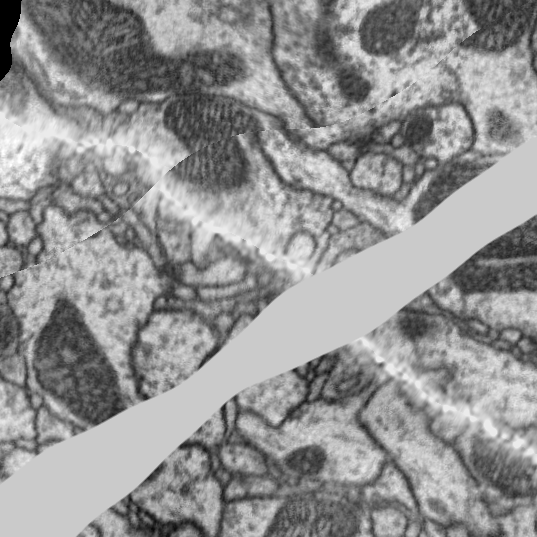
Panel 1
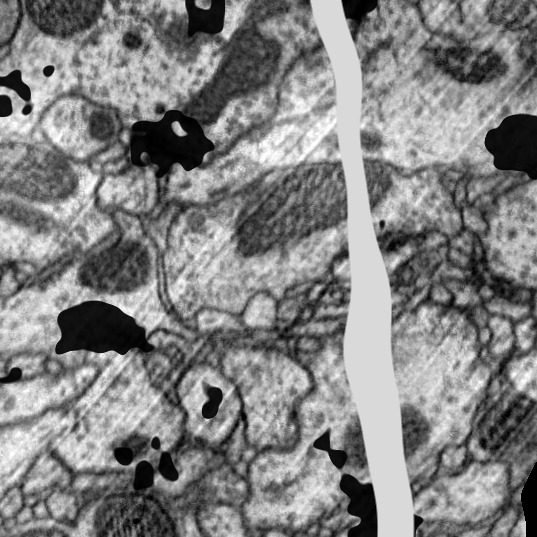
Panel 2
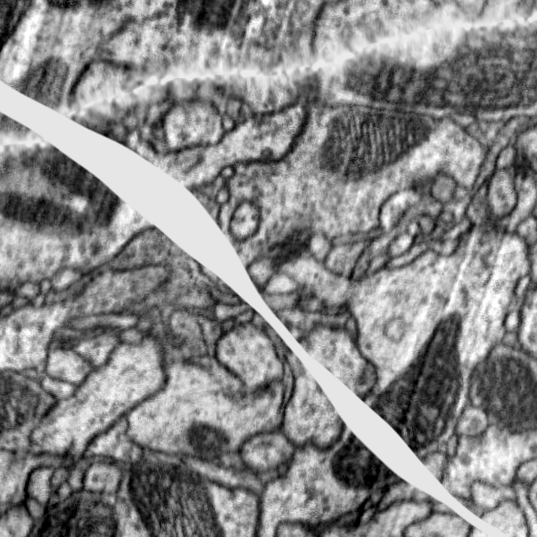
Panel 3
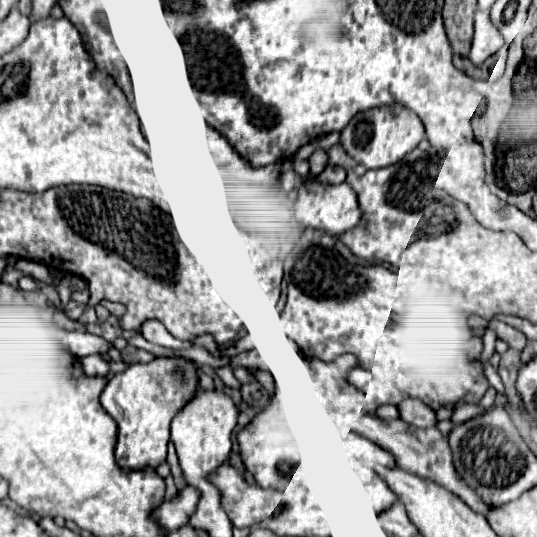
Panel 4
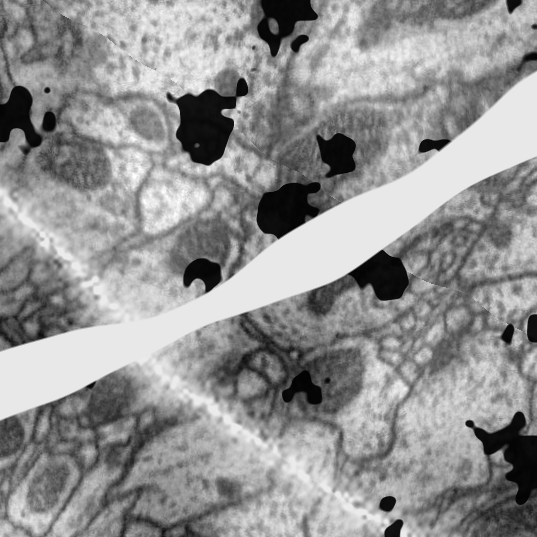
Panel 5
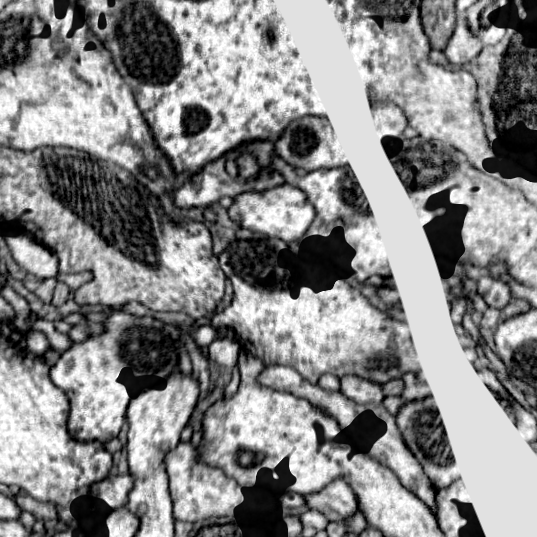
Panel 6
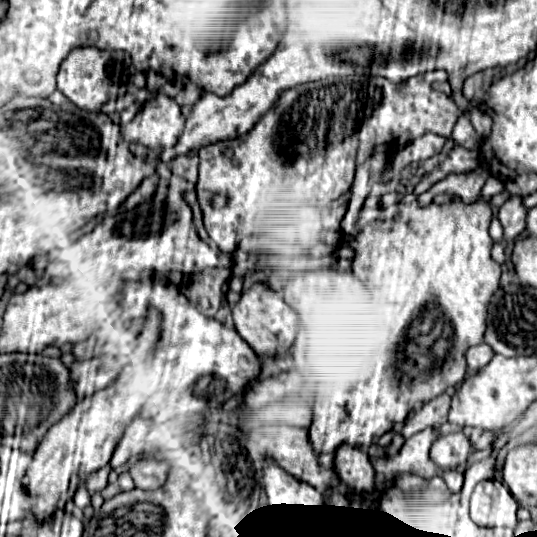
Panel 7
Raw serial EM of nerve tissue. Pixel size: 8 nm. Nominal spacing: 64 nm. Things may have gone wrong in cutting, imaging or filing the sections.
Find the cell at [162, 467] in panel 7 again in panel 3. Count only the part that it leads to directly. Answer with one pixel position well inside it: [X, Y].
[102, 477]

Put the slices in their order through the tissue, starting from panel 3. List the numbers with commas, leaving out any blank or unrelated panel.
3, 1, 7, 2, 4, 6, 5

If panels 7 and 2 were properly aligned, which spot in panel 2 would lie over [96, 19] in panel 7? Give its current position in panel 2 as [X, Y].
[92, 66]

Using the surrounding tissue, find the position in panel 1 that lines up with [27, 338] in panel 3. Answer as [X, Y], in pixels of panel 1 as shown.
[494, 378]

